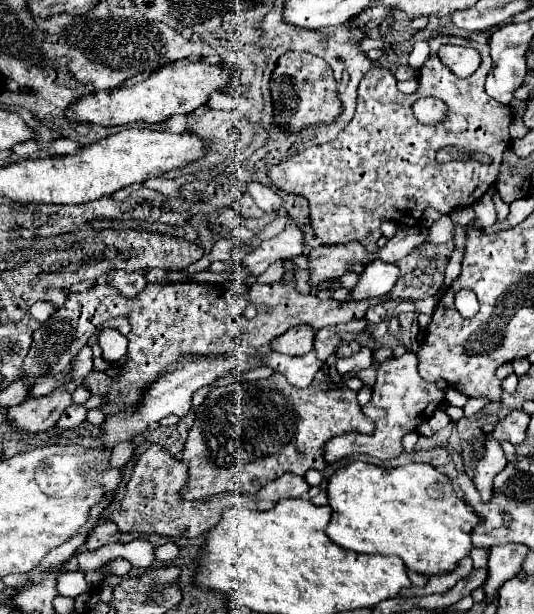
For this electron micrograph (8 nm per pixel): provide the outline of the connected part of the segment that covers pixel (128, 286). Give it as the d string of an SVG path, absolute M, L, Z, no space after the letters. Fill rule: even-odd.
M113 270L107 274L107 282L117 288L125 298L135 298L147 284L143 272L133 272L133 274L127 274L123 270Z

